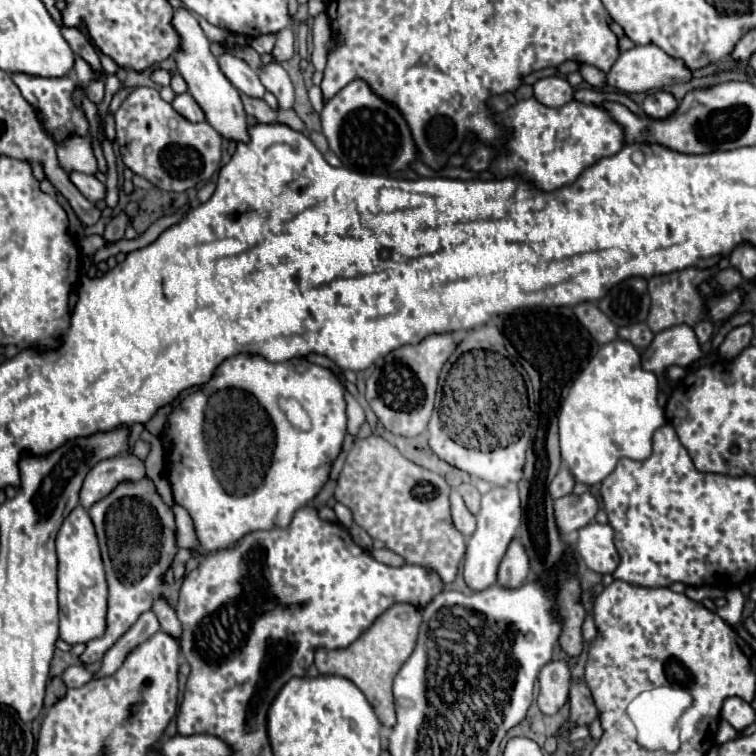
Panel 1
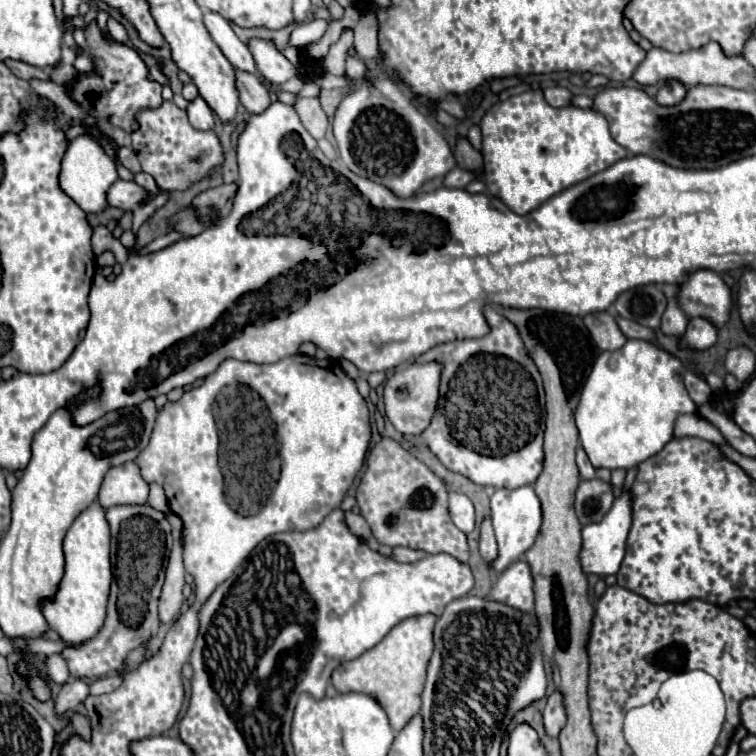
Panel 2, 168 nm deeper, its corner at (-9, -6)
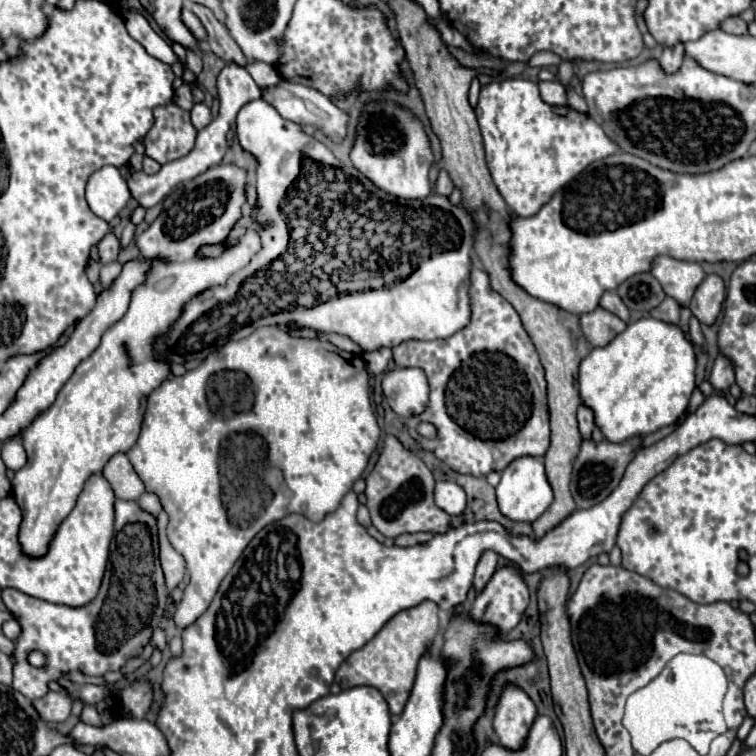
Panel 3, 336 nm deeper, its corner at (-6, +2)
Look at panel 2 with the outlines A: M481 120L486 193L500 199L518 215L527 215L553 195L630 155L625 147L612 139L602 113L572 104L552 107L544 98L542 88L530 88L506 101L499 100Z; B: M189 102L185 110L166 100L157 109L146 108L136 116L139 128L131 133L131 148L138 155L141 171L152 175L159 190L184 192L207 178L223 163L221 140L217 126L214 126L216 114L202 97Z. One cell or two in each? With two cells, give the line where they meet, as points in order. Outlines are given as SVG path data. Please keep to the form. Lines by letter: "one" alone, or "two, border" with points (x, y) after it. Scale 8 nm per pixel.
A: one
B: two, border (185, 110), (188, 121), (195, 128), (199, 130), (215, 130)

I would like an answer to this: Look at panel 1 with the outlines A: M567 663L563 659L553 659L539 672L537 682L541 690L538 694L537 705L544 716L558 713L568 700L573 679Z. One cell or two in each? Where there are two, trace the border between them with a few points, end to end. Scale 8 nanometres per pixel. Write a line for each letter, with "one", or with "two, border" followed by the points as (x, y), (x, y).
A: one

